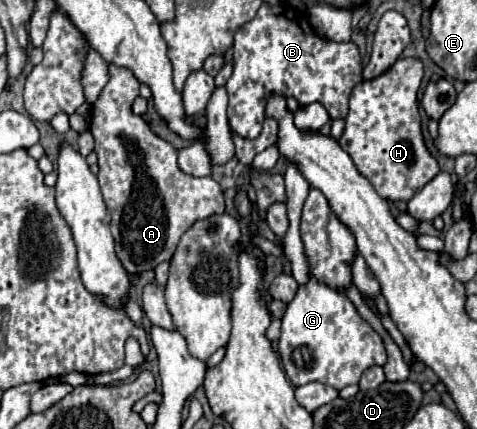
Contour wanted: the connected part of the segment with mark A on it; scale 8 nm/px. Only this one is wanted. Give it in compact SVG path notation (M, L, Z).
M110 65L110 81L94 103L90 121L90 133L94 135L94 151L98 153L100 167L98 183L112 217L110 231L116 241L116 257L130 275L140 275L144 271L156 269L162 261L170 261L178 247L178 239L192 227L192 223L214 213L224 213L224 195L220 185L212 177L196 179L182 173L176 163L178 151L168 141L154 135L142 117L132 113L132 103L138 97L138 87L140 85L132 71Z

